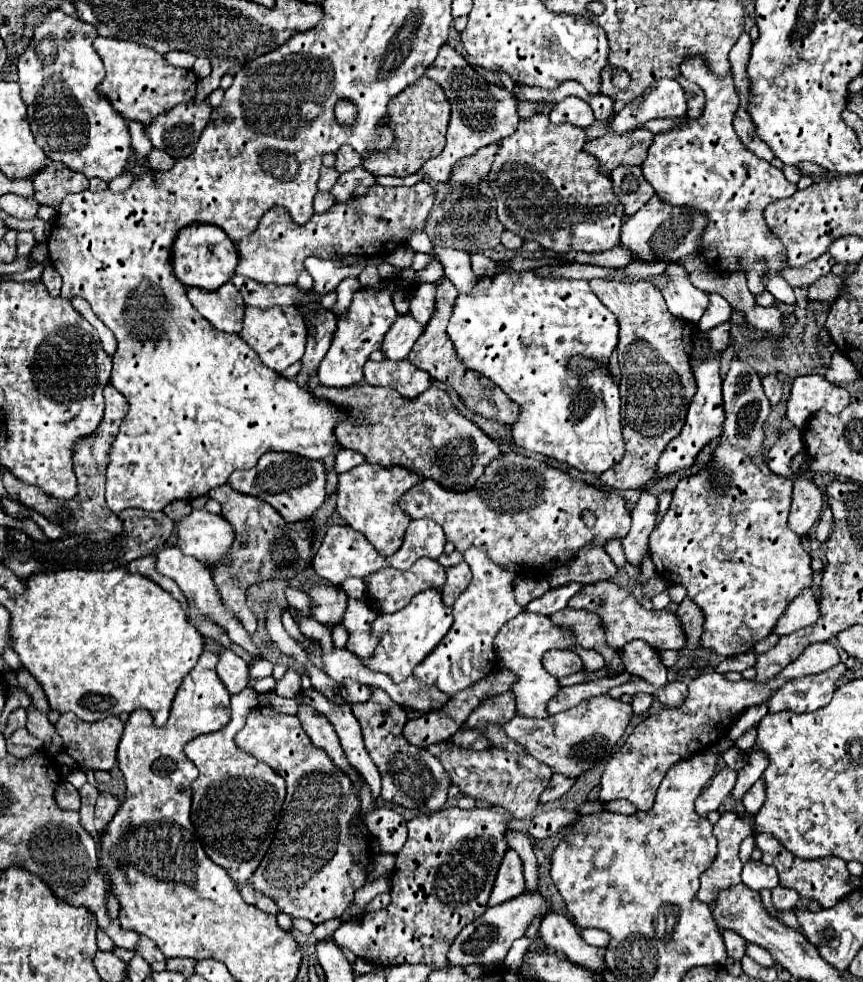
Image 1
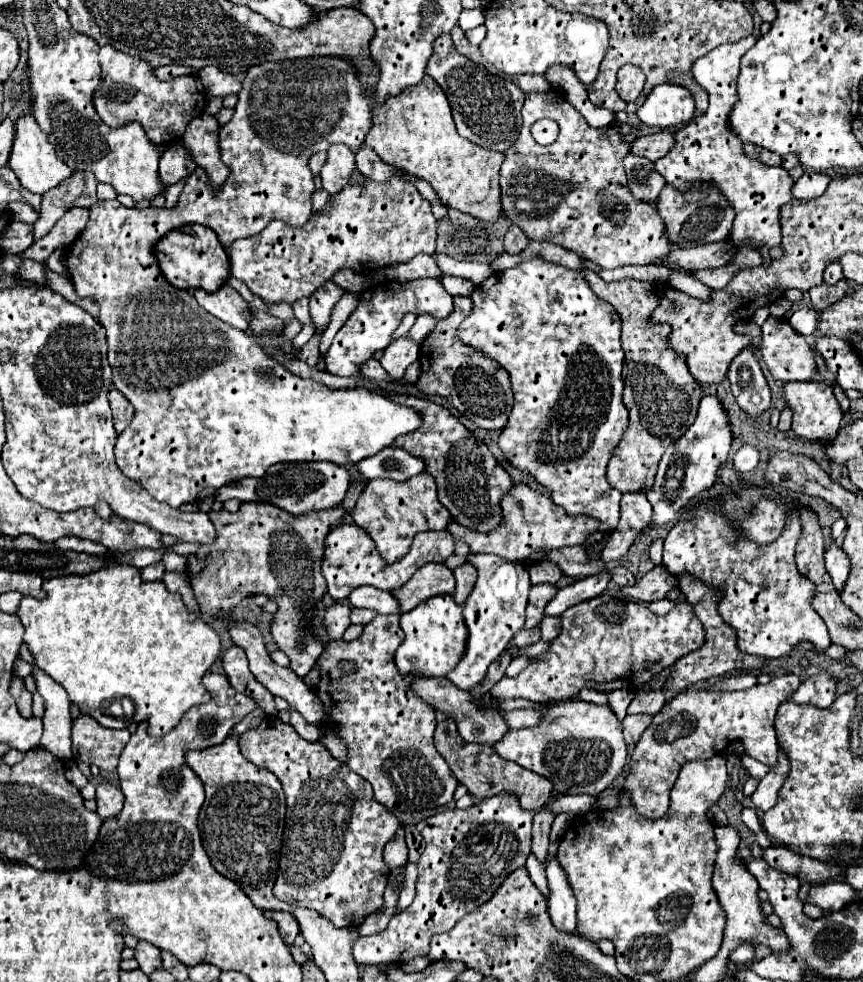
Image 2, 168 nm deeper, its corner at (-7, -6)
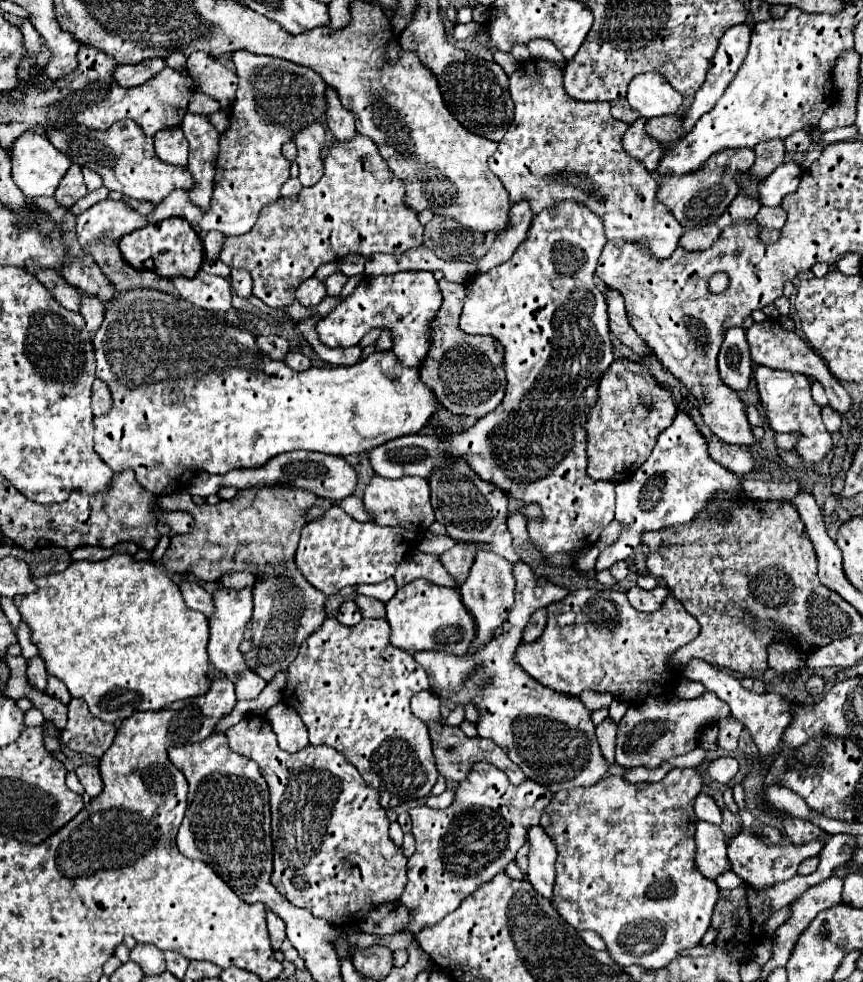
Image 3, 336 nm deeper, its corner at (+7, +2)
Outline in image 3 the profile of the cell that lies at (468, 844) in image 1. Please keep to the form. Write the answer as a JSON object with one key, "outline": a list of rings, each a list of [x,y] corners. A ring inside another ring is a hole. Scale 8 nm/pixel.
{"outline":[[[475,763],[469,775],[457,783],[455,799],[447,809],[439,811],[425,805],[411,809],[411,833],[417,849],[409,857],[409,883],[401,895],[401,903],[413,911],[407,931],[417,933],[425,925],[435,925],[483,883],[503,873],[525,843],[525,829],[539,823],[549,797],[553,793],[533,779],[513,785],[495,765]]]}

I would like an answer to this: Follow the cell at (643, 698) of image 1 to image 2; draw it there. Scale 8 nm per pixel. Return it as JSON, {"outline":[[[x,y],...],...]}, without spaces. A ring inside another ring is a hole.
{"outline":[[[627,715],[623,719],[623,735],[625,735],[625,743],[627,743],[629,753],[633,751],[641,733],[651,725],[651,721],[653,721],[653,715]]]}

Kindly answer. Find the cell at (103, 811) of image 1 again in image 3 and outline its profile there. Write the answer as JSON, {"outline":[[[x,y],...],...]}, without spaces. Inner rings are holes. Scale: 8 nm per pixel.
{"outline":[[[81,765],[75,769],[81,785],[85,787],[85,791],[89,793],[89,797],[97,797],[103,789],[103,781],[99,777],[99,769],[95,765]]]}

